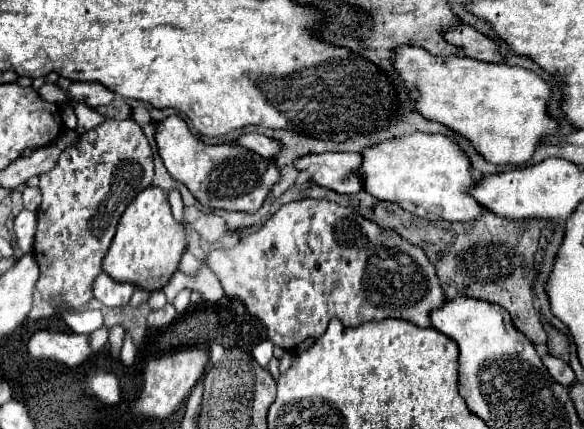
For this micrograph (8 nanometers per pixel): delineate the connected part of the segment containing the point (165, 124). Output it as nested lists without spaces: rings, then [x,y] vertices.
[[[171,115],[157,123],[155,141],[169,175],[183,183],[203,207],[255,213],[279,179],[277,165],[271,159],[239,145],[207,145],[189,131],[179,115]]]

